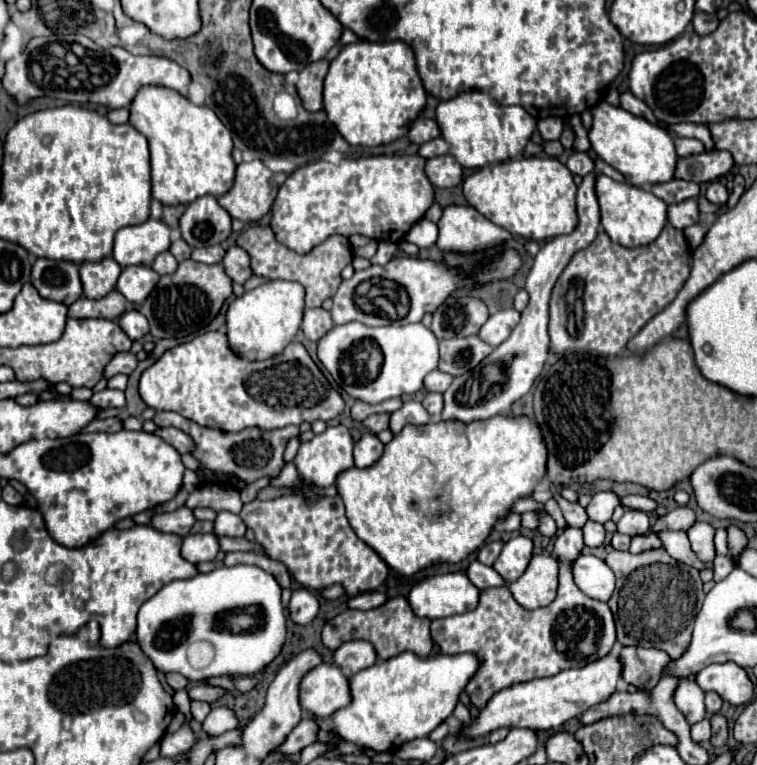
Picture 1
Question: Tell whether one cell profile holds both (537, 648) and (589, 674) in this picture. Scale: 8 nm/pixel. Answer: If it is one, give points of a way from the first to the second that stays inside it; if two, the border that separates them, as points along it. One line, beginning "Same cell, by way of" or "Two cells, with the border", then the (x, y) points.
Two cells, with the border (503, 691), (508, 687), (512, 687), (512, 685), (551, 677), (566, 669), (583, 667), (591, 662), (591, 660), (601, 659), (614, 651)

